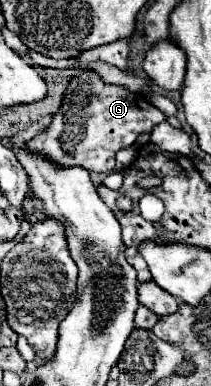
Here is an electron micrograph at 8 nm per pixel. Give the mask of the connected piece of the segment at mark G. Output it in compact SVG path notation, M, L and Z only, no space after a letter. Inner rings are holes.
M91 70L89 82L79 76L69 80L61 108L53 114L51 122L29 140L29 146L33 152L43 152L61 166L79 164L93 172L109 172L115 168L115 154L119 150L133 146L141 134L151 132L151 128L163 120L165 114L153 104L143 102L139 94L125 86L107 84ZM141 104L147 104L147 108Z

